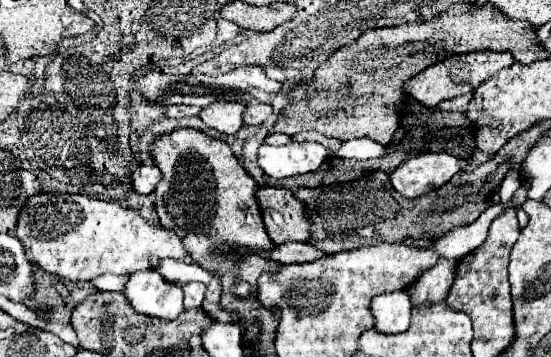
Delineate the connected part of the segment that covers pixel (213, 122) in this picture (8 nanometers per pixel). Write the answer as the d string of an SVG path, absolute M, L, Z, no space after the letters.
M216 102L206 106L200 112L200 118L206 126L222 132L222 134L236 134L244 128L244 114L246 106L240 102Z

